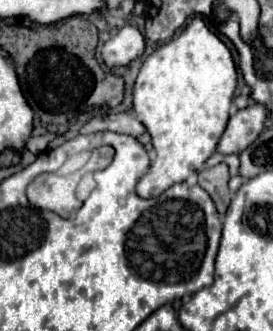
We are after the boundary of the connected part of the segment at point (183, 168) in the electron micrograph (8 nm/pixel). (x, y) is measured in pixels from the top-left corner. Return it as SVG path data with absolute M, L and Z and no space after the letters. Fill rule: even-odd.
M200 16L192 18L192 22L180 34L176 34L168 44L160 46L152 56L146 58L134 84L134 112L152 136L156 160L152 162L148 174L140 178L136 186L138 196L156 198L172 184L186 182L190 174L202 170L206 160L216 152L216 142L220 142L220 134L228 124L236 86L238 72L234 66L232 52L214 32L208 30Z

